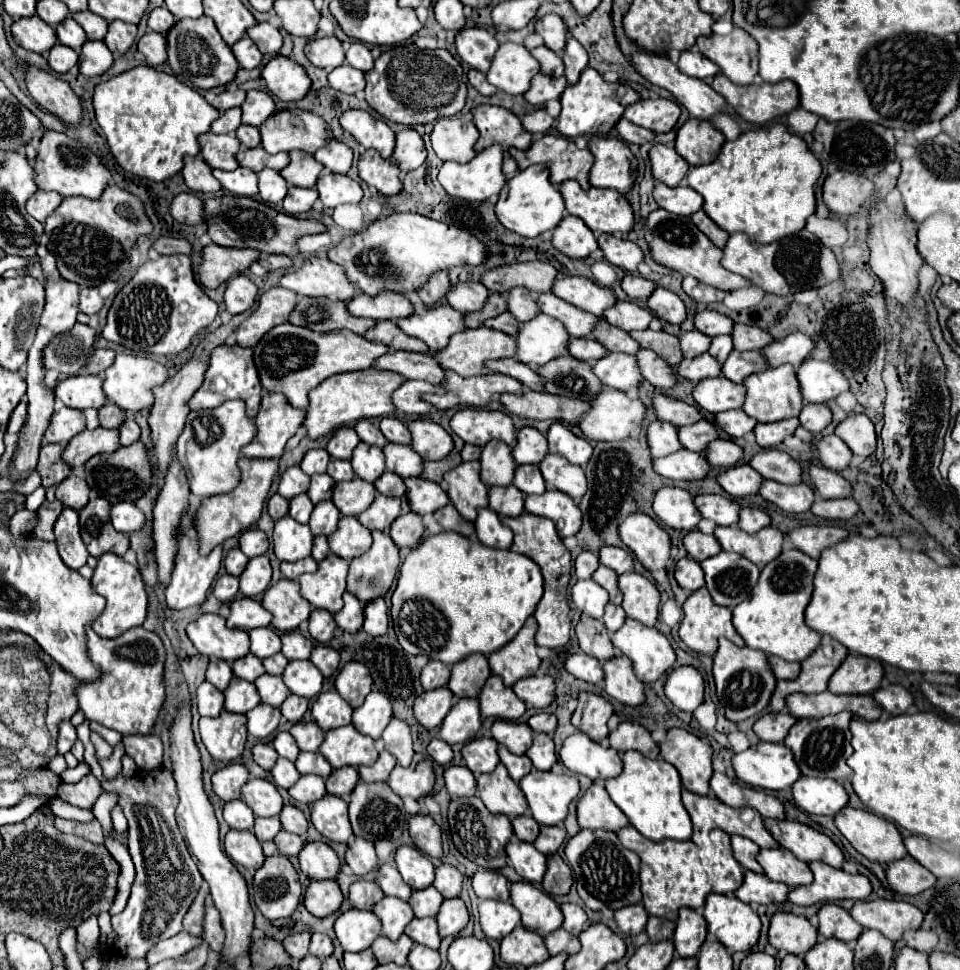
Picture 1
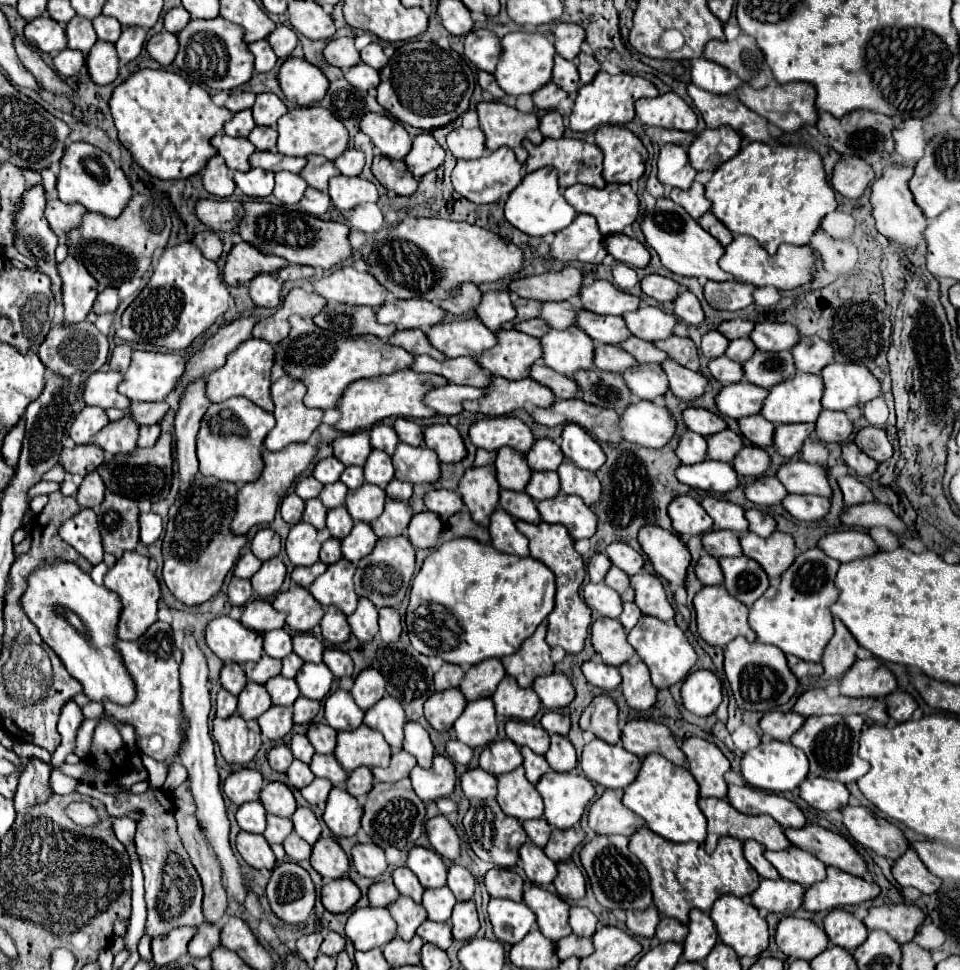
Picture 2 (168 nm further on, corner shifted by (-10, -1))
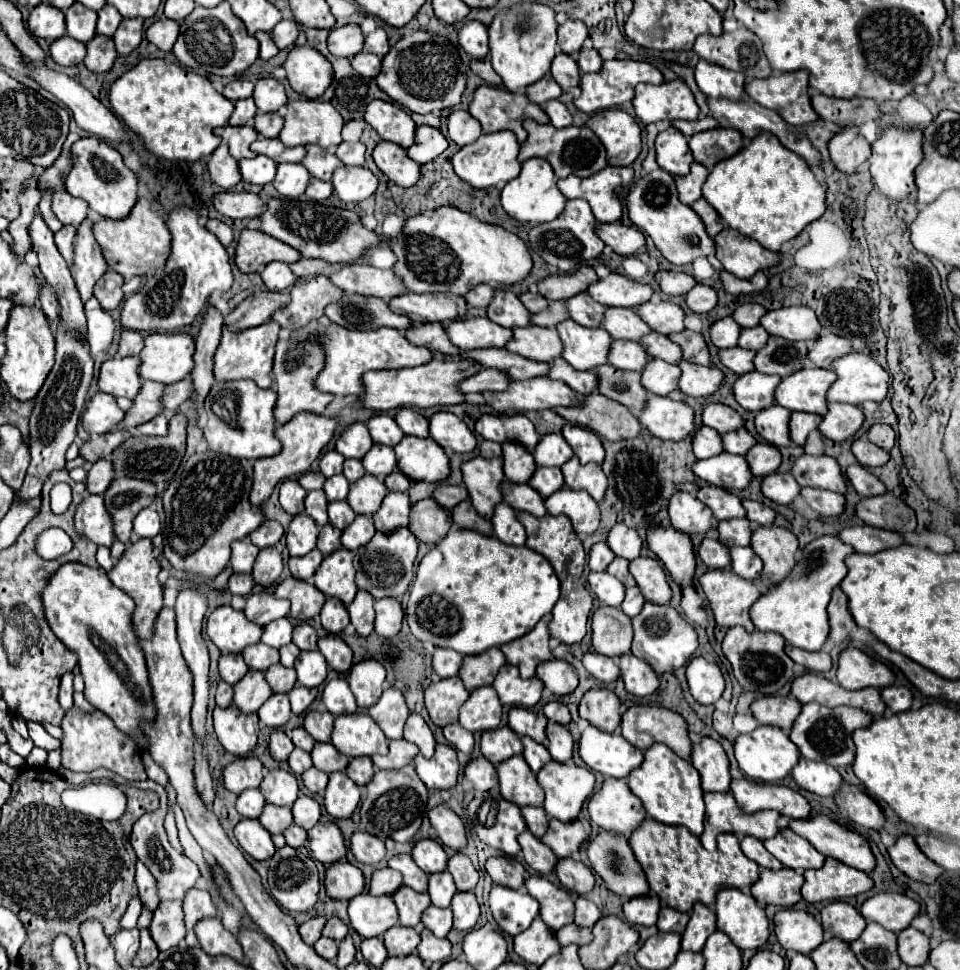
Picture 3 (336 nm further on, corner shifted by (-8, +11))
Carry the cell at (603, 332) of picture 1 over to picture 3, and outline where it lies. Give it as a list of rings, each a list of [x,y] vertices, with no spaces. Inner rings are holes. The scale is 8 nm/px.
[[[659,332],[647,334],[641,340],[641,344],[649,352],[649,356],[653,356],[653,358],[661,358],[661,360],[665,360],[669,364],[677,364],[677,362],[683,360],[681,348],[675,342],[671,342],[667,336],[661,336]]]

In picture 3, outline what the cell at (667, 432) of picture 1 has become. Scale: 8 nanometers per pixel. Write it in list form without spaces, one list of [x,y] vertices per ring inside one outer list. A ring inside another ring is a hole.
[[[703,426],[695,432],[693,436],[693,452],[699,460],[703,458],[711,458],[717,456],[721,452],[725,452],[723,444],[721,444],[721,434],[709,426]]]

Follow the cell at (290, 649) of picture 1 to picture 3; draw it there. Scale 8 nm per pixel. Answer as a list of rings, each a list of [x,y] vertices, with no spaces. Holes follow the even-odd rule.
[[[303,622],[293,630],[293,644],[297,644],[301,650],[317,650],[317,632]]]

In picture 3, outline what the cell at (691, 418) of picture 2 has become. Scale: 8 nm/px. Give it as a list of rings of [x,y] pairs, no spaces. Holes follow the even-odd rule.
[[[707,404],[703,410],[703,424],[715,428],[719,434],[743,428],[743,418],[725,404]]]

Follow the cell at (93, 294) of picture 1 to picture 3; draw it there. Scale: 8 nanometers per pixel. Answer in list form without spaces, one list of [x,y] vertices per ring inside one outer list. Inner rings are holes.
[[[107,270],[99,278],[99,282],[95,284],[93,294],[99,300],[103,310],[115,310],[121,304],[121,300],[123,300],[123,290],[121,290],[123,282],[125,282],[125,278],[121,274],[113,272],[113,270]]]

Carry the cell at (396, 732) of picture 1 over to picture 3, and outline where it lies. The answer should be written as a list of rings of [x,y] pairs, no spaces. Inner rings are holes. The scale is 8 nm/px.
[[[411,714],[407,718],[407,724],[405,724],[405,740],[417,744],[419,750],[421,750],[421,754],[425,758],[431,758],[435,754],[435,738],[433,738],[429,726],[425,724],[425,720],[419,714]]]

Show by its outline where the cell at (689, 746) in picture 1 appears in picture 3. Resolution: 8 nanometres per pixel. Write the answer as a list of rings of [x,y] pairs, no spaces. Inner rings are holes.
[[[705,736],[699,744],[695,744],[691,762],[701,774],[701,786],[705,792],[729,792],[729,760],[717,740]]]

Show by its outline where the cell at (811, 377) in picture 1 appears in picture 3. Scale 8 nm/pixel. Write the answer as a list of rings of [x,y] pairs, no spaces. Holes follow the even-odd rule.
[[[853,352],[833,362],[837,374],[835,384],[829,388],[829,402],[845,402],[861,406],[863,402],[883,402],[889,390],[891,376],[867,354]]]

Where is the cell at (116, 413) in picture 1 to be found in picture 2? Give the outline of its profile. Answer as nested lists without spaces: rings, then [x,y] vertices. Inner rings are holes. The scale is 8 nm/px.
[[[133,402],[125,414],[129,414],[139,426],[143,426],[161,422],[167,410],[169,410],[167,402]]]

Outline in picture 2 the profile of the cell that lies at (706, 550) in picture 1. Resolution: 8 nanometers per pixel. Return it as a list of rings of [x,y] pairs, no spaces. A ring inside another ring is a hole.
[[[713,530],[703,534],[703,548],[713,558],[725,558],[725,556],[741,556],[739,536],[731,530]]]

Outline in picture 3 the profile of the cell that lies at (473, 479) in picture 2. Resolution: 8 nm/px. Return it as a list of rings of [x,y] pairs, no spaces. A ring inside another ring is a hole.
[[[477,456],[463,464],[463,482],[467,484],[473,508],[487,520],[493,516],[493,508],[501,502],[499,484],[503,482],[503,460]]]

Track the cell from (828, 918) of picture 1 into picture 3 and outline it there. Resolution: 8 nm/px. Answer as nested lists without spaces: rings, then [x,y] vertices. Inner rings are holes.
[[[831,902],[821,910],[824,940],[833,937],[845,942],[853,942],[861,936],[867,922],[865,918],[847,902]]]

